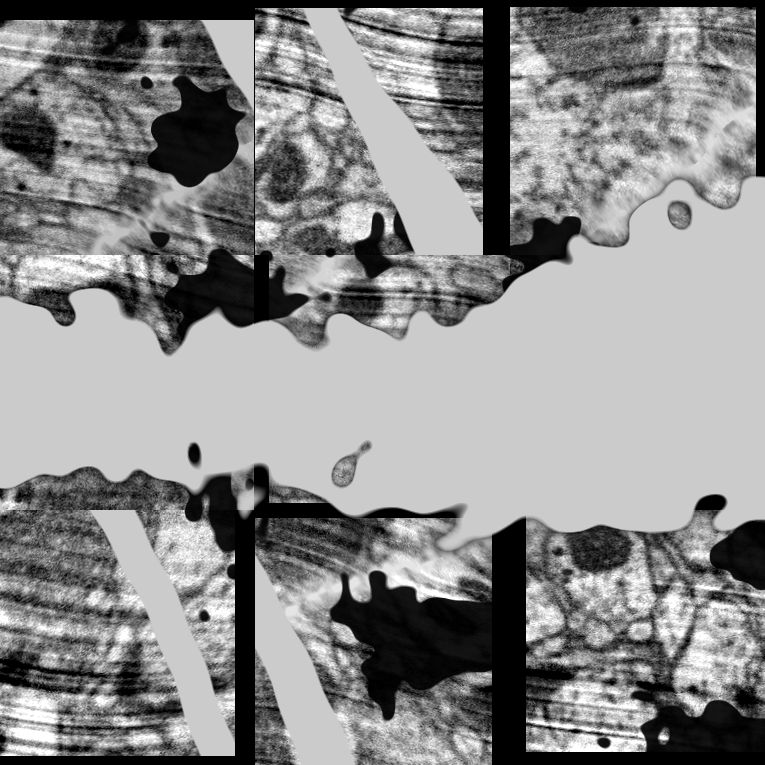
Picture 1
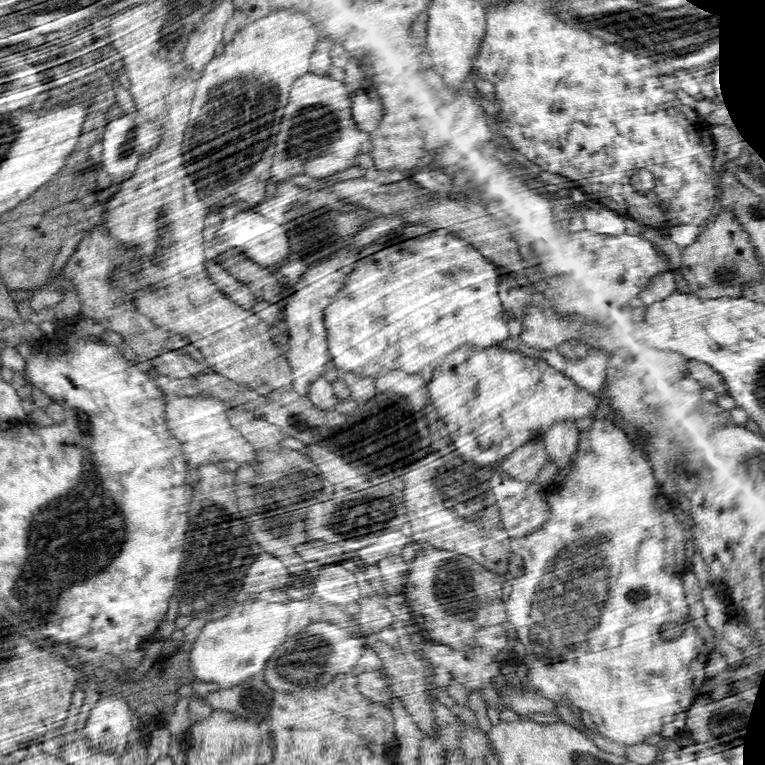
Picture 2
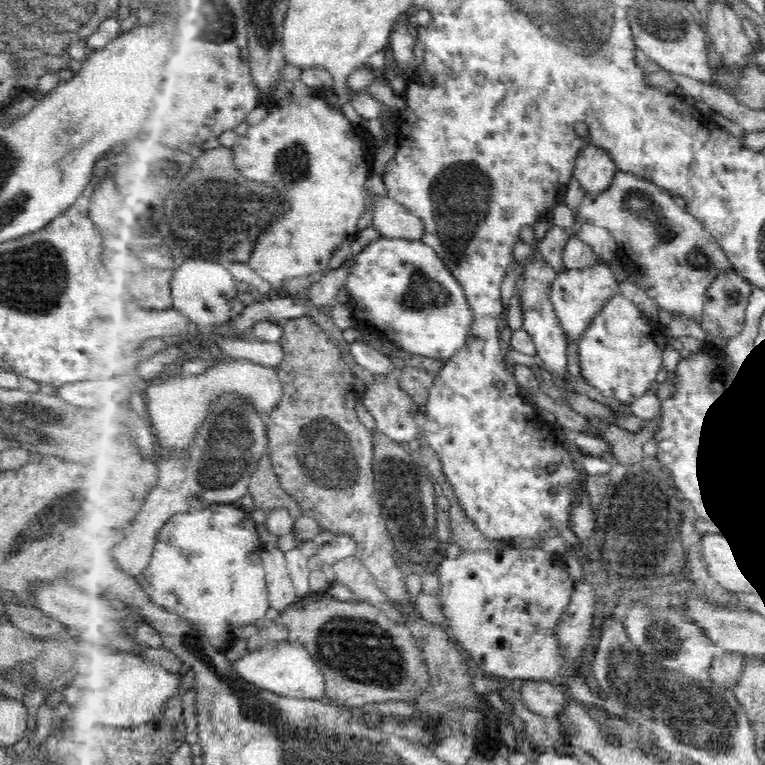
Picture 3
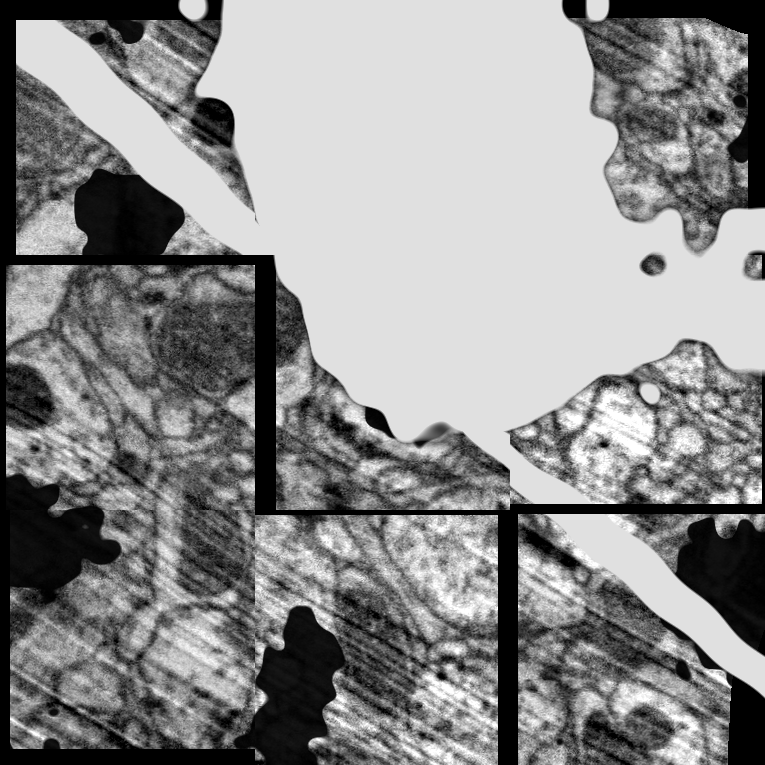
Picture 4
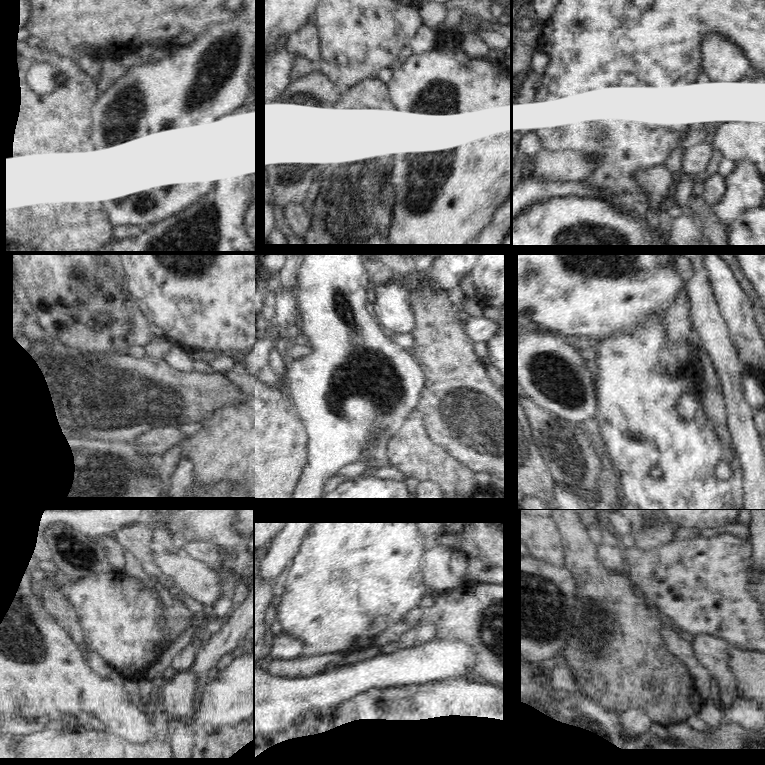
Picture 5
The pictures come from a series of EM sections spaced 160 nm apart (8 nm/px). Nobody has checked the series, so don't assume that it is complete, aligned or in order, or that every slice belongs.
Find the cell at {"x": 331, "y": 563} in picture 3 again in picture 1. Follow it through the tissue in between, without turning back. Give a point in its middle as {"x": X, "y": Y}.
{"x": 329, "y": 112}

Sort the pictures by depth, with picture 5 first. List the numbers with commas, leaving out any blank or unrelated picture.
5, 3, 4, 1, 2

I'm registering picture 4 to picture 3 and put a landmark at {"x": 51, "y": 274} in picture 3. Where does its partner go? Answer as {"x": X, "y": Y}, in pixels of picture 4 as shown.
{"x": 33, "y": 378}

